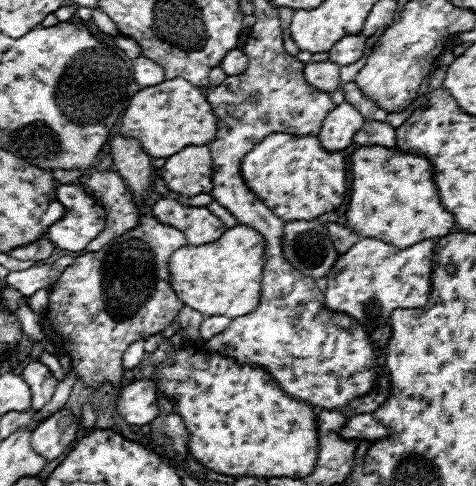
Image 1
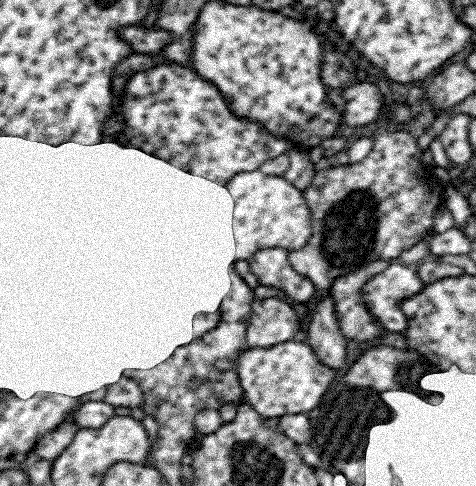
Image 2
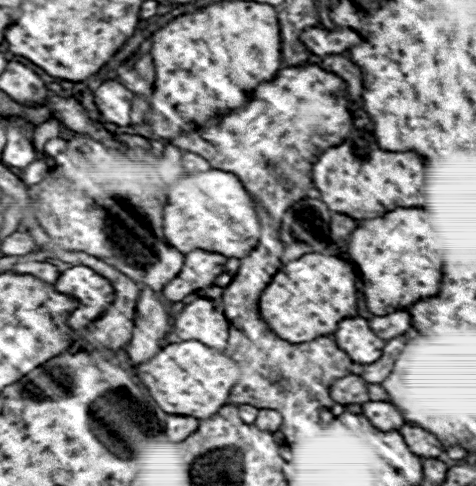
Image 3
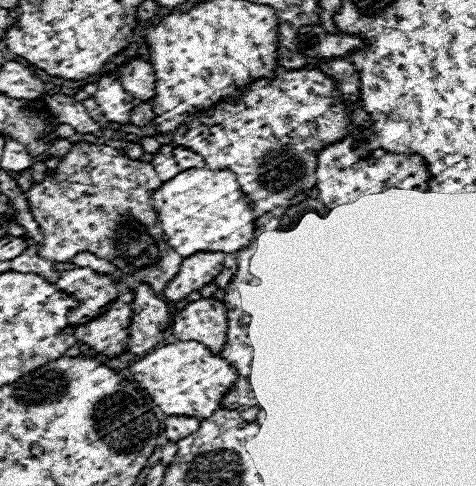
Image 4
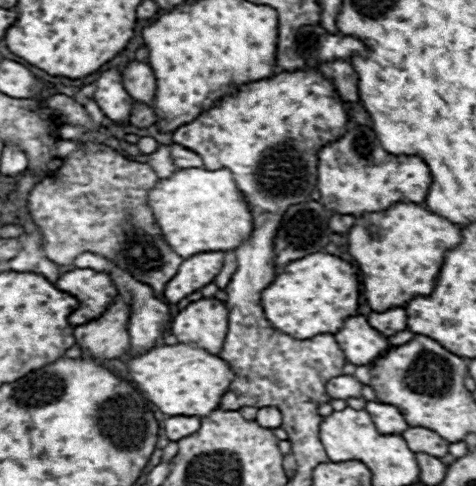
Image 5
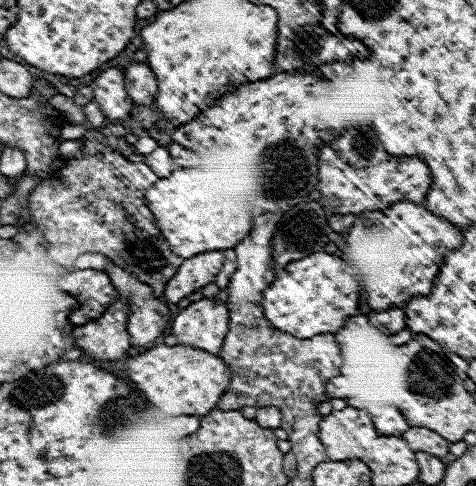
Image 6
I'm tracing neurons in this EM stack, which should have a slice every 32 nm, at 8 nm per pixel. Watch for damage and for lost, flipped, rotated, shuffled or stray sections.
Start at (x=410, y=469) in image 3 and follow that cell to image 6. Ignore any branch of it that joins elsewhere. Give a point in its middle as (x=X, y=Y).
(x=347, y=434)

